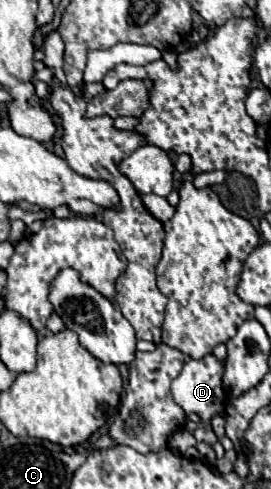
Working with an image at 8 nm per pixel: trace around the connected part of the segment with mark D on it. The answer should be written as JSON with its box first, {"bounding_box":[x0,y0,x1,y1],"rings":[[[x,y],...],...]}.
{"bounding_box":[171,355,228,421],"rings":[[[205,355],[203,359],[187,359],[177,379],[171,383],[171,395],[185,409],[187,415],[197,413],[201,421],[211,421],[215,415],[223,415],[227,405],[228,391],[221,381],[223,377],[223,363],[215,355]]]}

